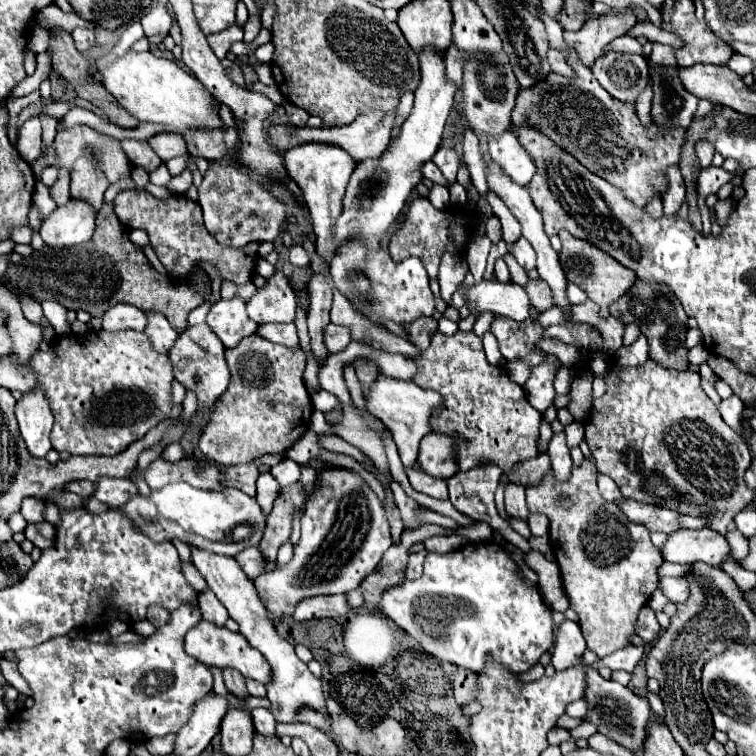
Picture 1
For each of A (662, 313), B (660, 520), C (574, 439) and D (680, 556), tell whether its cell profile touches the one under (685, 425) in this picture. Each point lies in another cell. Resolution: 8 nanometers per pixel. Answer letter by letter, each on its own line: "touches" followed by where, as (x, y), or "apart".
A: touches (665, 366)
B: touches (656, 504)
C: touches (584, 430)
D: touches (716, 530)

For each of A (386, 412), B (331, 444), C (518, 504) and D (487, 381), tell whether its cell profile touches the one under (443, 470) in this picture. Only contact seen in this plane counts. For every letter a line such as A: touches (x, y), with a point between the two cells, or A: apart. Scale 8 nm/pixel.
A: touches (419, 444)
B: apart
C: apart
D: touches (453, 446)

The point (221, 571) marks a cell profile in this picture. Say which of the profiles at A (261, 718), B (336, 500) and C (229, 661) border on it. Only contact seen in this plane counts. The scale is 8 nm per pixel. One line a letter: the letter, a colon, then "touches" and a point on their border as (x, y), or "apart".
A: touches (272, 716)
B: touches (262, 602)
C: touches (260, 652)

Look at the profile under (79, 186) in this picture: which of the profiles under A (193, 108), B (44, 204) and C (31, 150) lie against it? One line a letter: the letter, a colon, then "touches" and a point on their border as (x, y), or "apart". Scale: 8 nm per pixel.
A: apart
B: apart
C: apart

